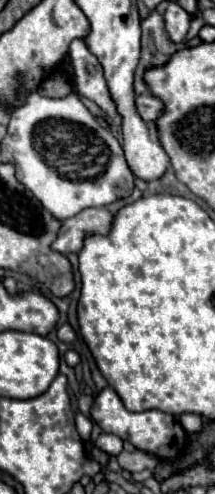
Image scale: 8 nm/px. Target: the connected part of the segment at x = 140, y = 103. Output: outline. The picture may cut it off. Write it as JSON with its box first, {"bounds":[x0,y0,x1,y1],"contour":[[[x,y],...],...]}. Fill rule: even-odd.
{"bounds":[136,95,164,121],"contour":[[[154,95],[136,97],[136,109],[144,121],[156,121],[164,113],[164,103]]]}

